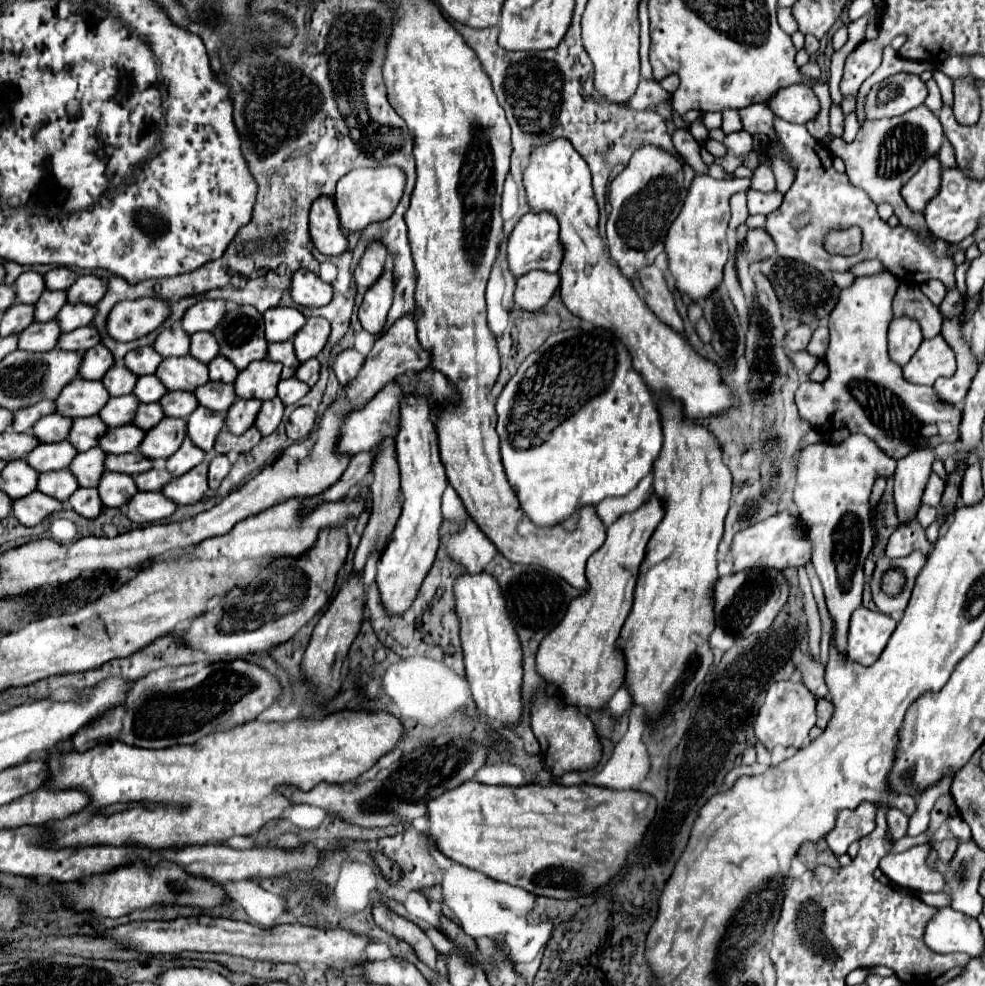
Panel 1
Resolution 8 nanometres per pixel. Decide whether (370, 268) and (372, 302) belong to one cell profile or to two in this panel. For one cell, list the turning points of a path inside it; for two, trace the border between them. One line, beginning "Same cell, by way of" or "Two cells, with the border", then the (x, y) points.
Two cells, with the border (363, 295), (379, 279), (379, 276), (381, 276), (383, 270), (388, 265)

